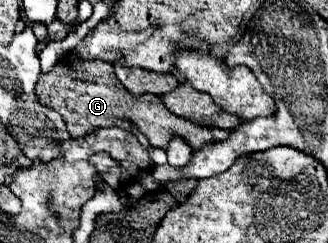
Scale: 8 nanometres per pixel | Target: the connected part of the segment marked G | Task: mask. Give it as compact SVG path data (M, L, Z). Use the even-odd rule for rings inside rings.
M76 57L76 69L72 63L60 61L50 73L40 75L36 85L36 97L42 105L58 111L68 127L72 137L84 137L86 133L118 125L118 121L132 119L132 123L148 137L152 147L166 149L172 137L184 139L192 151L198 151L206 143L216 143L218 139L210 129L194 125L192 121L170 113L158 95L132 95L114 75L112 63L106 61L82 61Z

